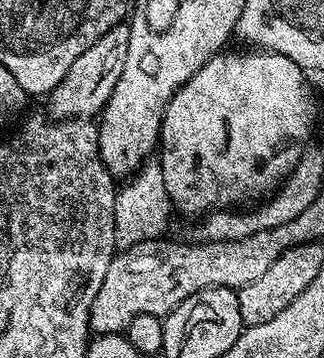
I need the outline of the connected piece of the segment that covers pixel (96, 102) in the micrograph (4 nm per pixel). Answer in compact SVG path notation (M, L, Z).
M121 24L110 28L103 36L98 36L74 64L70 64L70 72L62 76L62 80L52 93L47 95L47 109L53 119L87 118L95 119L110 100L110 92L114 92L114 84L122 76L122 68L126 65L126 52L130 49L130 28Z

